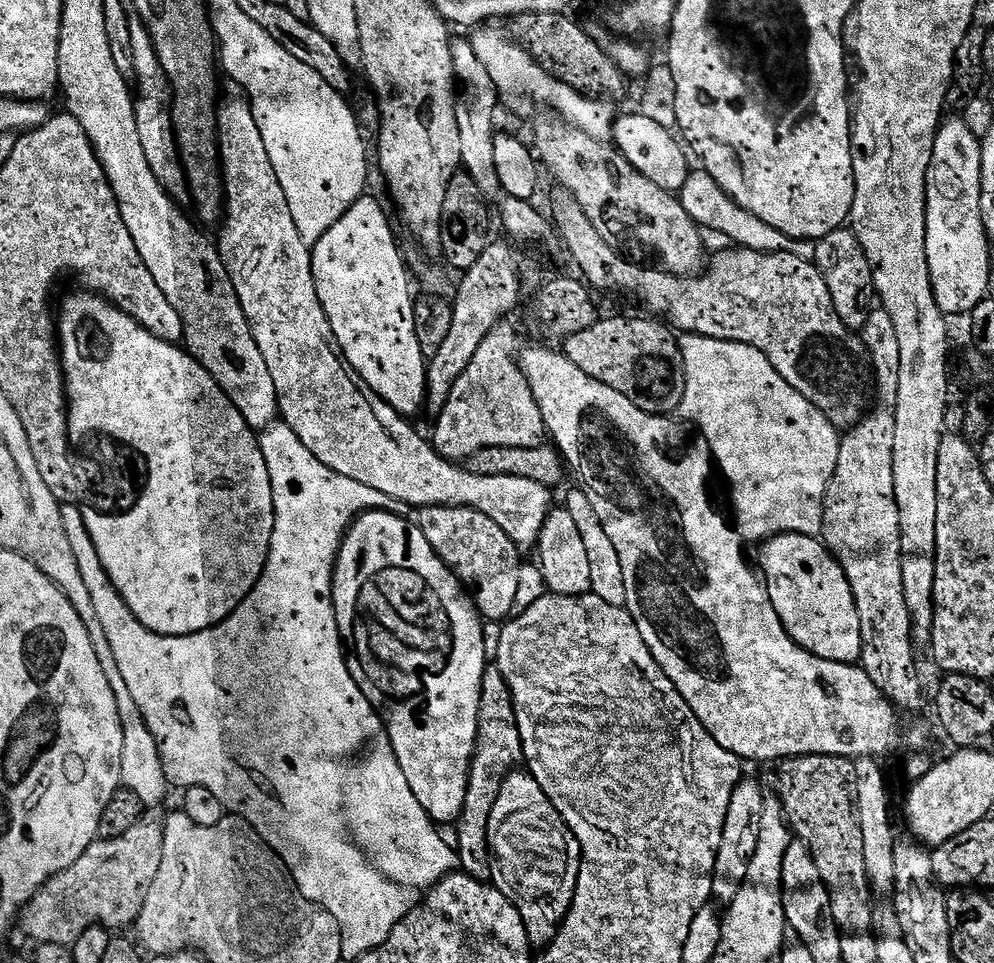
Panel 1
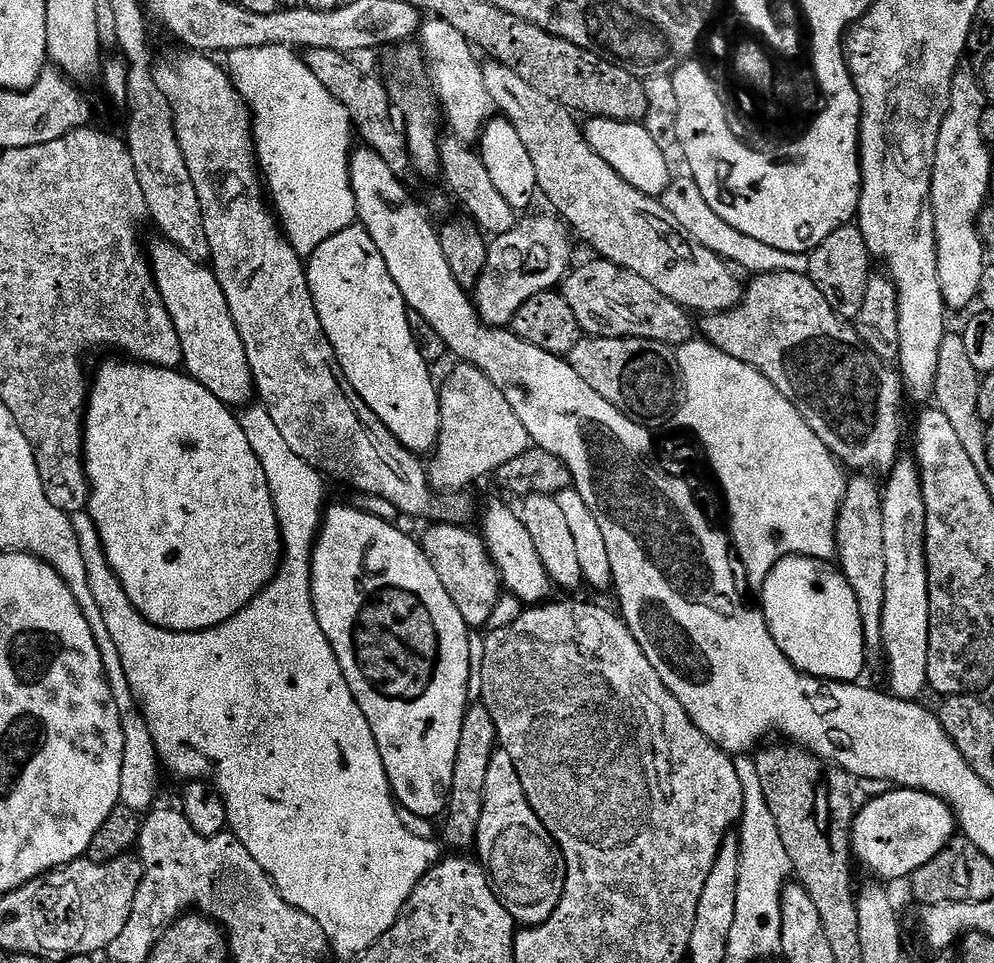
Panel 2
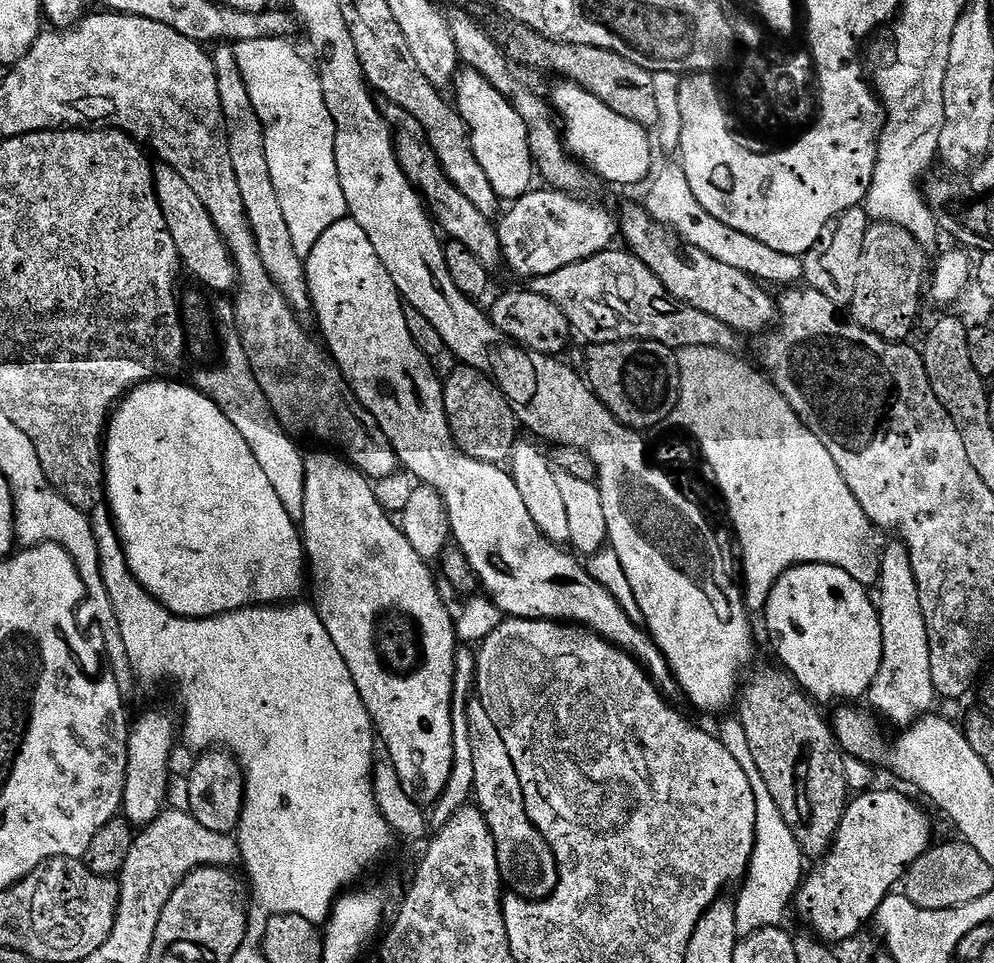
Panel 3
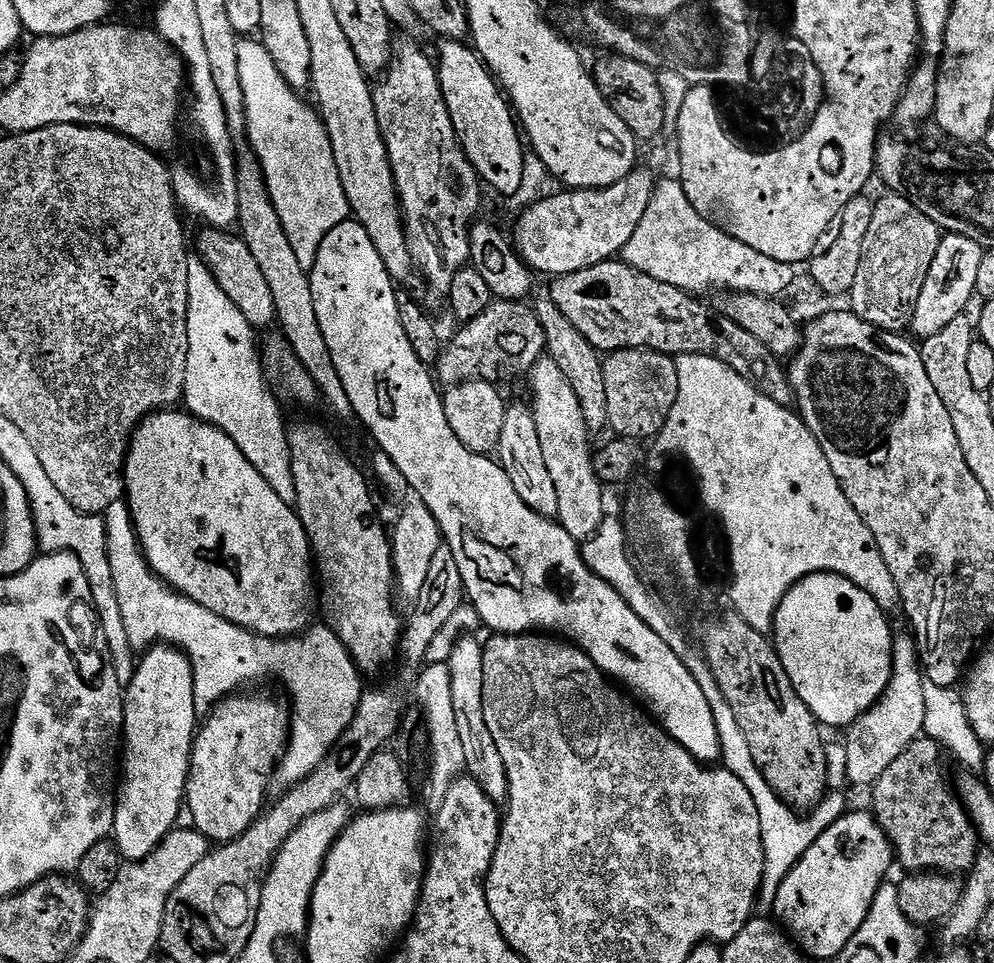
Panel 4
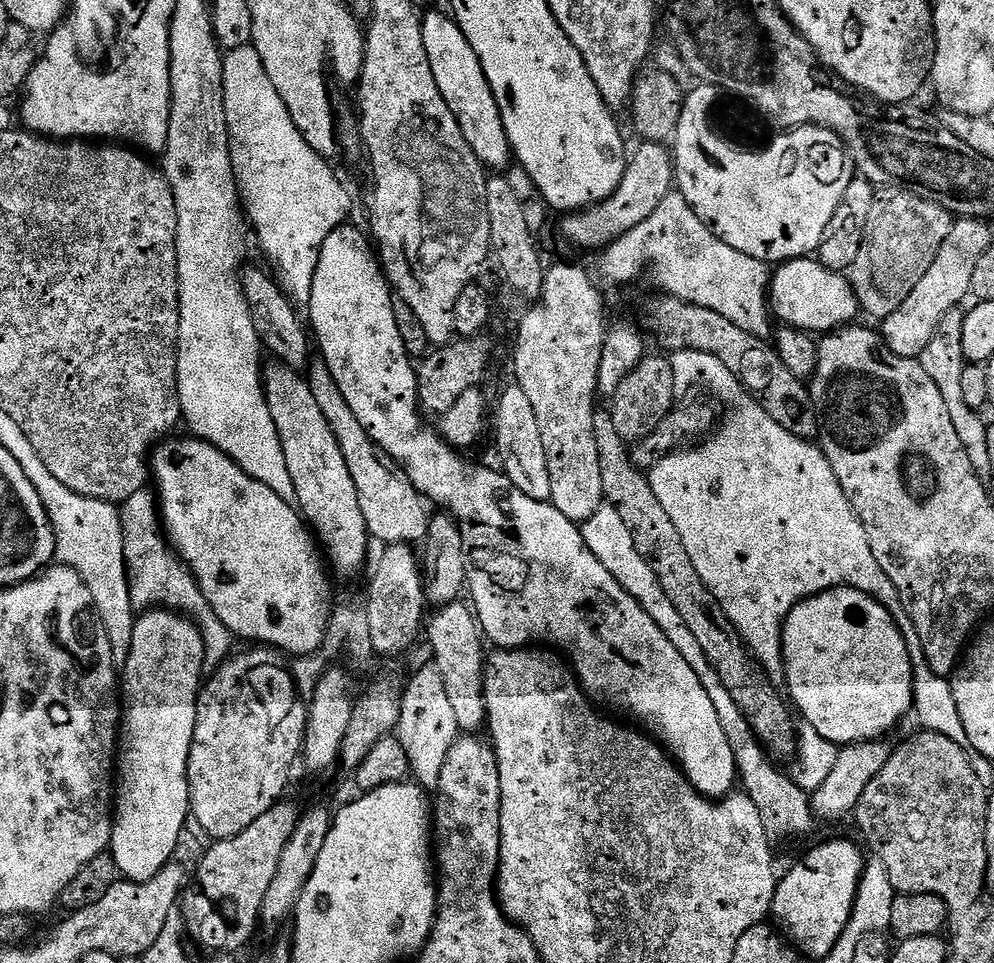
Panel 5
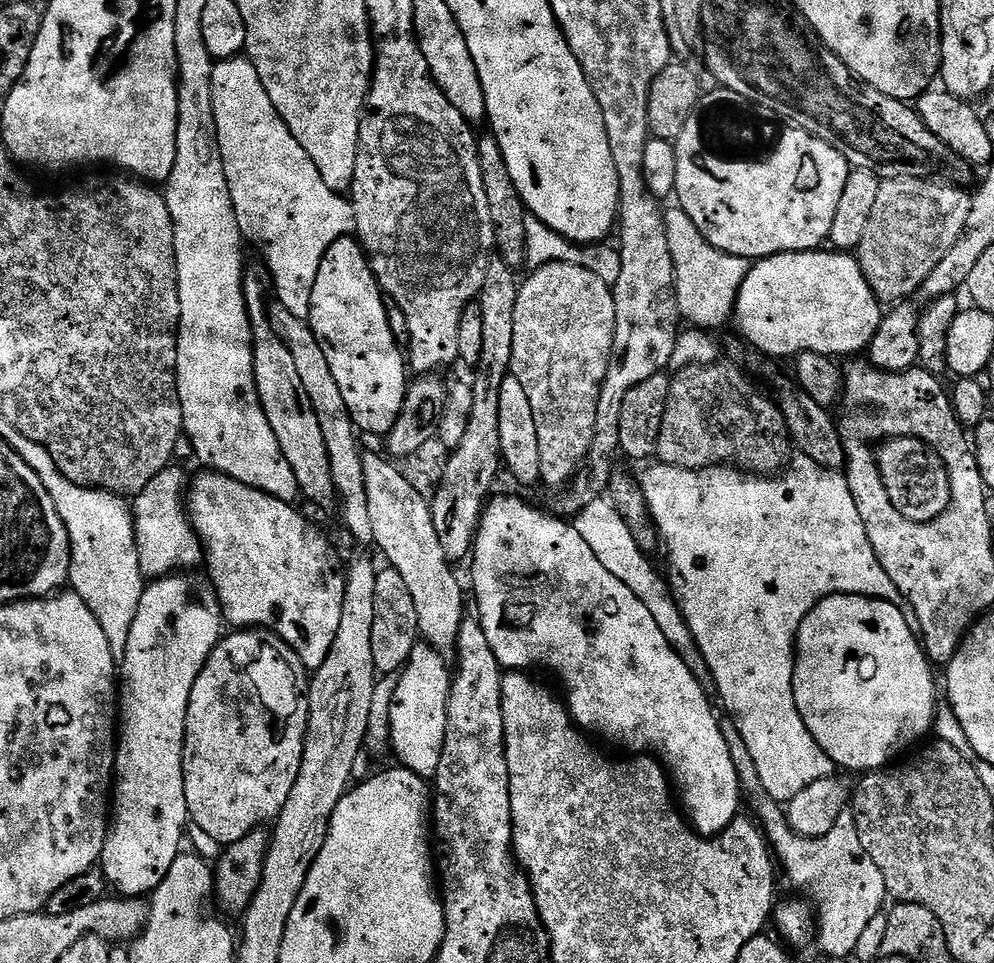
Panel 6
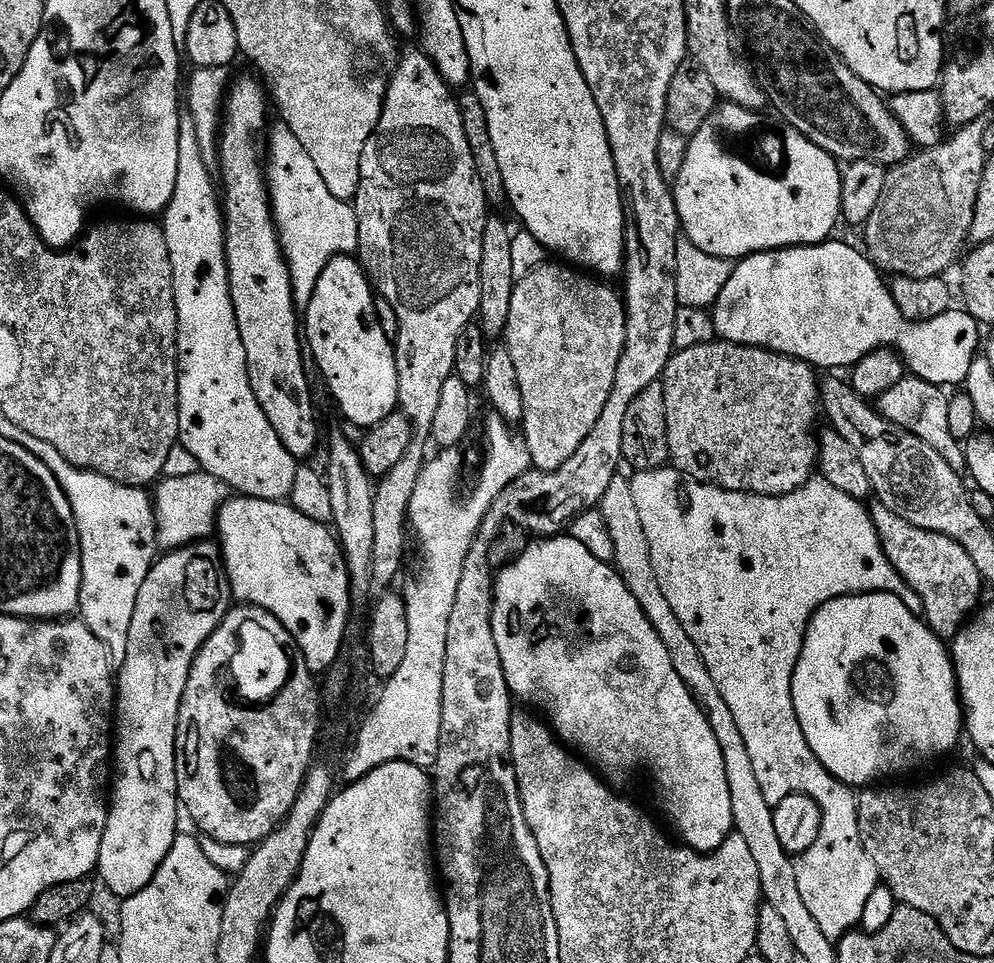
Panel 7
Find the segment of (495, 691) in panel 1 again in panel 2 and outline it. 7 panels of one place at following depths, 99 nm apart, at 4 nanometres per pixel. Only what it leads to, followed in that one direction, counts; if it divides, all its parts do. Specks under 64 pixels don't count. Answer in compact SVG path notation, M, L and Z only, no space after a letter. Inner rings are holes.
M473 703L468 709L462 722L462 742L458 742L458 762L454 766L454 782L452 792L448 796L448 806L446 817L448 821L444 824L443 843L449 844L449 849L456 850L459 844L475 845L478 834L478 822L482 822L482 806L484 805L484 795L486 794L486 772L490 770L490 760L498 747L498 735L496 733L496 722L492 716L491 707L487 703Z

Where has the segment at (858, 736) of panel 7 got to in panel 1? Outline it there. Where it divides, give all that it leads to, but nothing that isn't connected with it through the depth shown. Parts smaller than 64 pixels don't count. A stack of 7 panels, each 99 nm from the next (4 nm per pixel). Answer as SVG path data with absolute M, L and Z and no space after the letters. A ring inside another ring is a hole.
M784 532L771 540L763 541L760 552L762 579L778 610L778 618L792 641L801 644L807 652L818 658L833 660L839 664L856 664L862 650L862 630L858 622L858 610L854 606L854 594L842 566L832 557L831 552L815 536L803 536L797 532Z

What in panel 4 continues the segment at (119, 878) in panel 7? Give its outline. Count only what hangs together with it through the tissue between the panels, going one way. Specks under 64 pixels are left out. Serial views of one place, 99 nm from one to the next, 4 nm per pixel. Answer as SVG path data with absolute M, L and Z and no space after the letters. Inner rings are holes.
M157 644L139 657L136 673L124 693L122 733L122 779L118 784L114 842L125 861L144 860L177 827L188 790L188 767L192 761L192 741L198 731L194 694L194 670L185 652L171 644Z

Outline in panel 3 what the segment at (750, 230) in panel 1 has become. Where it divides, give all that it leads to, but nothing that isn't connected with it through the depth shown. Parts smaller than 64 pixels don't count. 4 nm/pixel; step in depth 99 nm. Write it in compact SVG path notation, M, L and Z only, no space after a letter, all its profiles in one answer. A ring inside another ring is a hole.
M673 162L659 172L660 169L651 177L650 183L647 185L647 188L649 188L646 207L648 215L653 220L659 220L661 224L675 232L685 244L710 254L710 258L718 258L718 262L726 262L726 266L734 266L734 270L742 270L747 276L752 276L765 285L788 284L784 286L792 286L795 285L792 284L795 280L797 282L803 281L804 261L801 257L782 254L778 250L770 250L770 246L766 246L766 242L758 242L758 238L750 238L750 234L742 234L738 230L726 226L726 222L718 222L718 218L714 218L714 214L702 210L702 202L698 202L698 198L694 198L694 190L690 190L690 182L686 178L686 170L683 166Z

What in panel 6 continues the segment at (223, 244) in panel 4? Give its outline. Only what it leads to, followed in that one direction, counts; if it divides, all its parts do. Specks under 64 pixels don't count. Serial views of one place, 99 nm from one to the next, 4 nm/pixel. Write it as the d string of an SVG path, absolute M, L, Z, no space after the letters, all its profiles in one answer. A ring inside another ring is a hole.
M287 303L268 304L268 321L282 338L286 350L294 357L298 375L302 378L306 395L310 397L310 406L314 406L314 414L318 414L318 426L322 426L322 438L326 438L326 452L330 454L330 472L334 478L338 505L344 515L344 524L348 532L360 544L372 544L374 529L370 519L370 502L366 498L366 474L362 474L362 458L358 429L350 410L346 410L346 401L342 398L342 390L338 386L334 374L330 374L330 362L326 362L326 354L322 346L318 346L318 338L307 320L294 318L291 307Z

